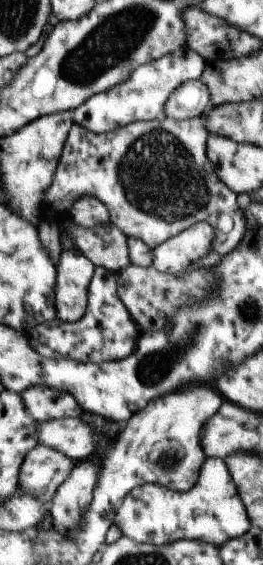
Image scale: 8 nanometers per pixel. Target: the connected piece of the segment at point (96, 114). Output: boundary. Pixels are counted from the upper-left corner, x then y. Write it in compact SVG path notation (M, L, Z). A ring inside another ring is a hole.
M183 46L133 69L129 76L103 92L94 94L70 111L74 124L79 124L87 132L110 132L131 122L162 118L163 104L167 96L182 82L199 79L207 61L190 47Z

